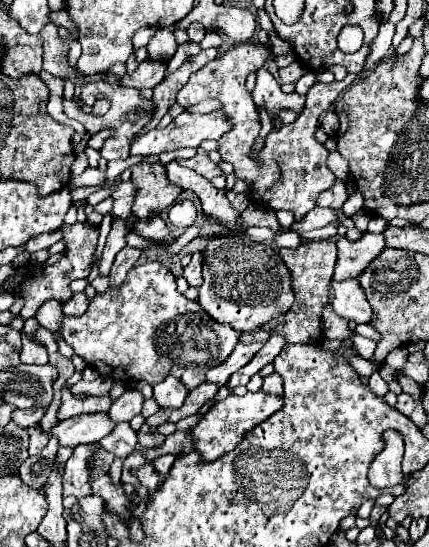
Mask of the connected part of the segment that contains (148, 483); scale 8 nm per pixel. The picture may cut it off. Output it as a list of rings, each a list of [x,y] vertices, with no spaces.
[[[147,463],[147,465],[143,465],[143,467],[139,467],[137,471],[131,471],[139,481],[141,481],[141,485],[143,487],[147,487],[149,489],[149,493],[155,493],[157,489],[159,489],[159,475],[155,473],[155,469],[153,469],[153,463]]]

